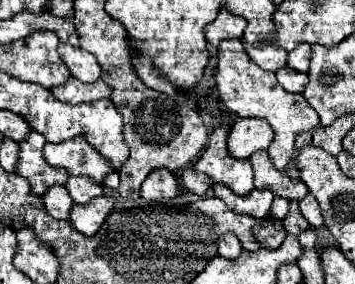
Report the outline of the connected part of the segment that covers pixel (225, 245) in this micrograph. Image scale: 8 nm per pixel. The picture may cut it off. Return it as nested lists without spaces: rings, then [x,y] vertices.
[[[232,233],[222,235],[222,241],[220,241],[220,245],[218,245],[218,255],[220,255],[220,257],[224,257],[224,259],[236,259],[242,251],[244,251],[244,249],[242,249],[240,241],[238,241]]]

